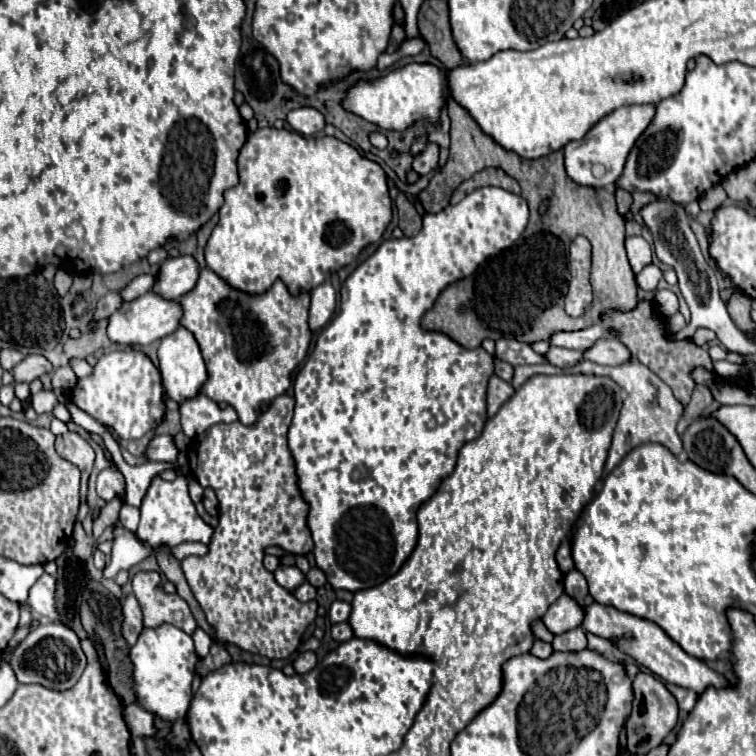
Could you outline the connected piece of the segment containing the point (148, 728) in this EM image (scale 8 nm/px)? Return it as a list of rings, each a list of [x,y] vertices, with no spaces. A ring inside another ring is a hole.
[[[139,704],[125,706],[125,722],[135,738],[147,738],[157,732],[157,728],[153,728],[153,714],[143,710]]]

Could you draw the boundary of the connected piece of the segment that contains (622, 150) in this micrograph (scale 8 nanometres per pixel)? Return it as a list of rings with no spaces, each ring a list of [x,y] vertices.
[[[641,104],[641,106],[623,106],[599,120],[581,140],[569,142],[563,148],[565,154],[565,170],[567,176],[581,186],[593,186],[593,188],[605,188],[617,182],[617,178],[623,172],[625,160],[629,150],[633,148],[635,140],[645,132],[645,128],[651,124],[655,116],[655,104]]]

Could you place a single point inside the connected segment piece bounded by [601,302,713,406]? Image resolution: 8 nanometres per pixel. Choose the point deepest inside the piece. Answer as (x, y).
(672, 361)

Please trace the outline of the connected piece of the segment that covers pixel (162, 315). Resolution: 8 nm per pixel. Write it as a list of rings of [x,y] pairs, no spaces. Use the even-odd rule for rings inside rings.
[[[147,292],[131,304],[123,304],[111,318],[107,326],[107,334],[113,342],[119,344],[139,344],[147,346],[155,340],[161,340],[175,332],[181,326],[181,304],[177,300],[167,300],[155,292]]]

